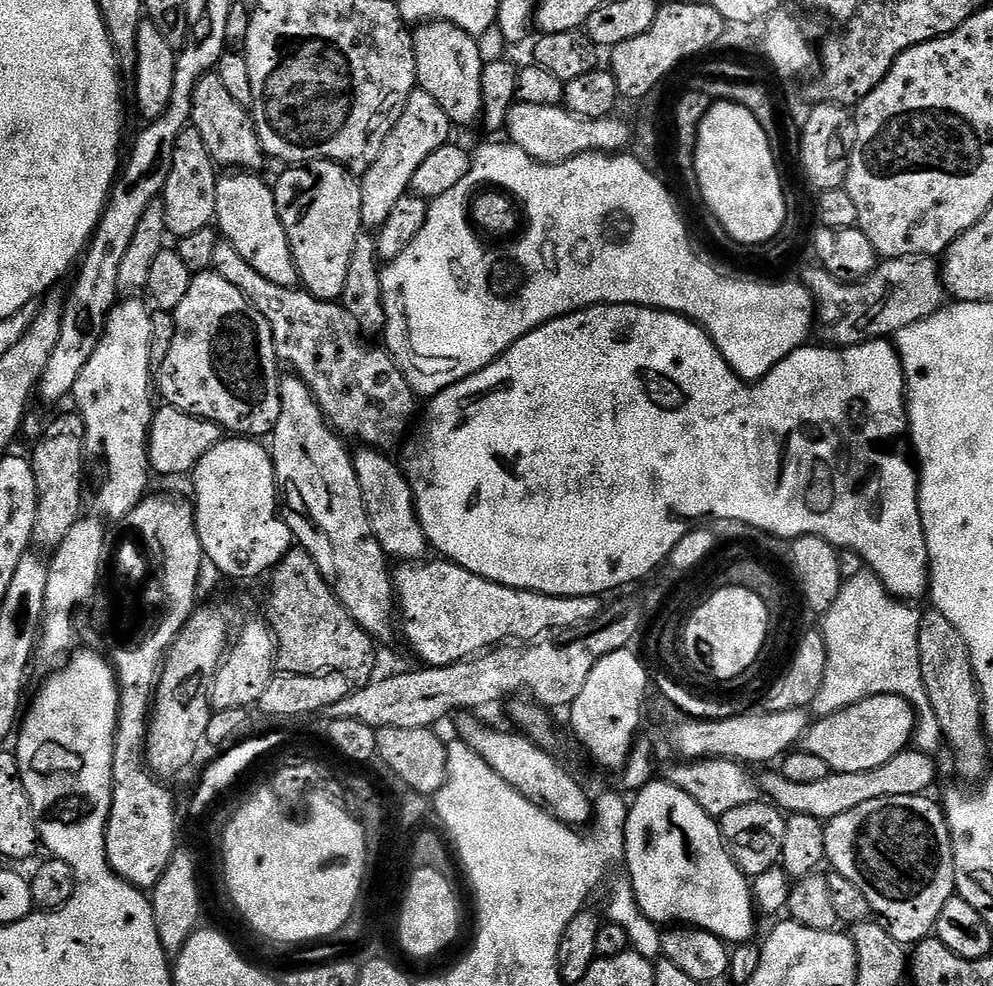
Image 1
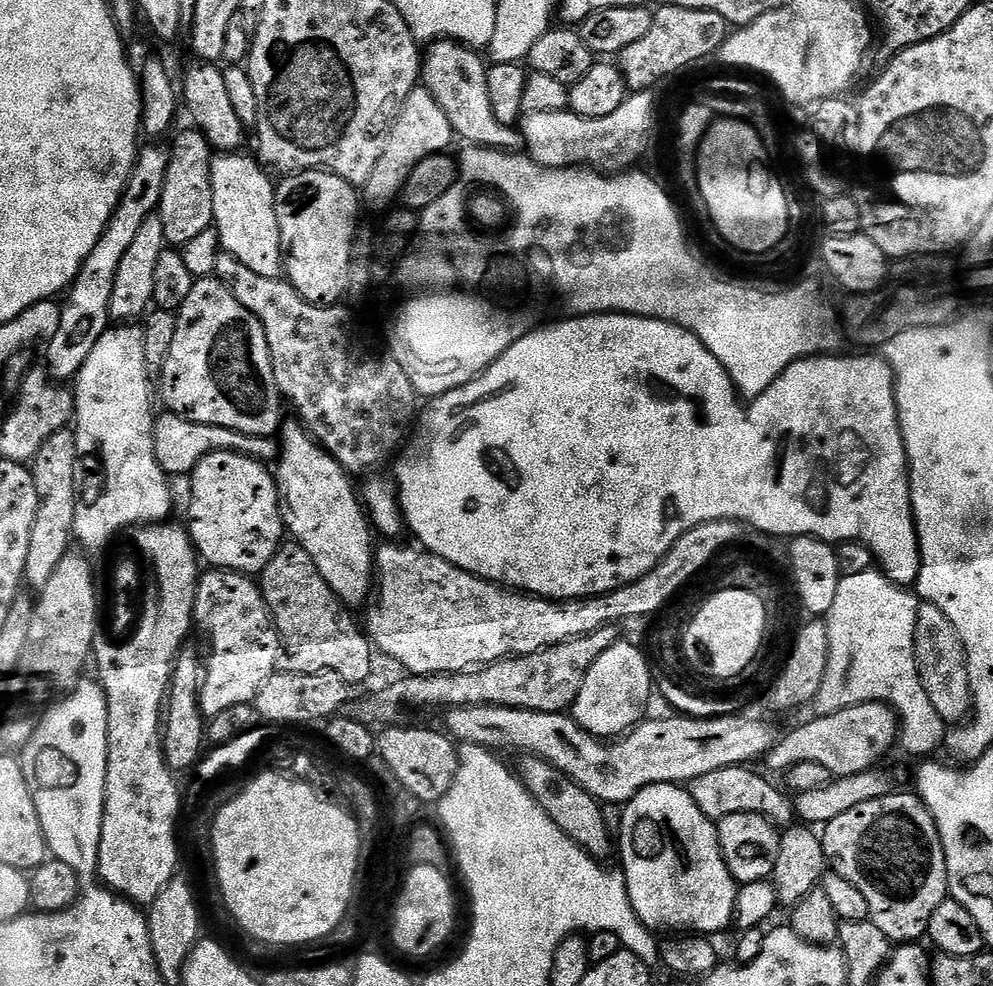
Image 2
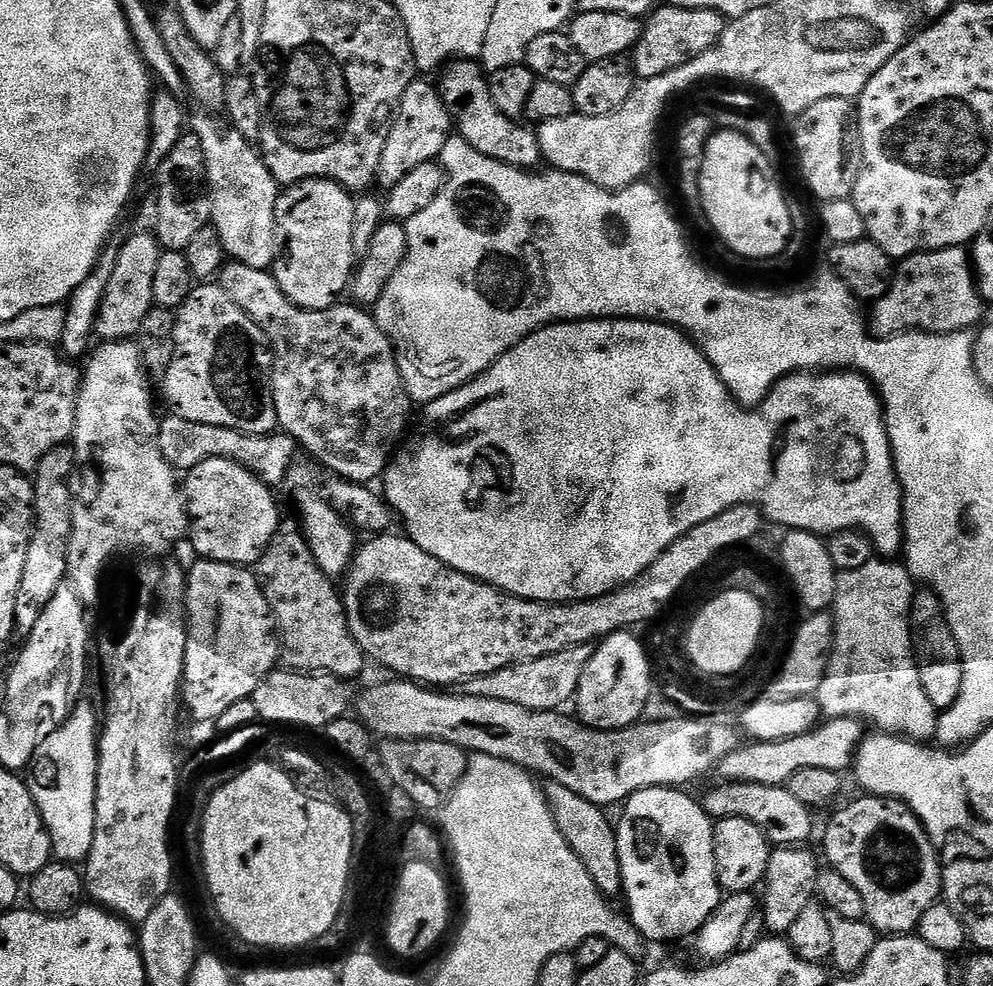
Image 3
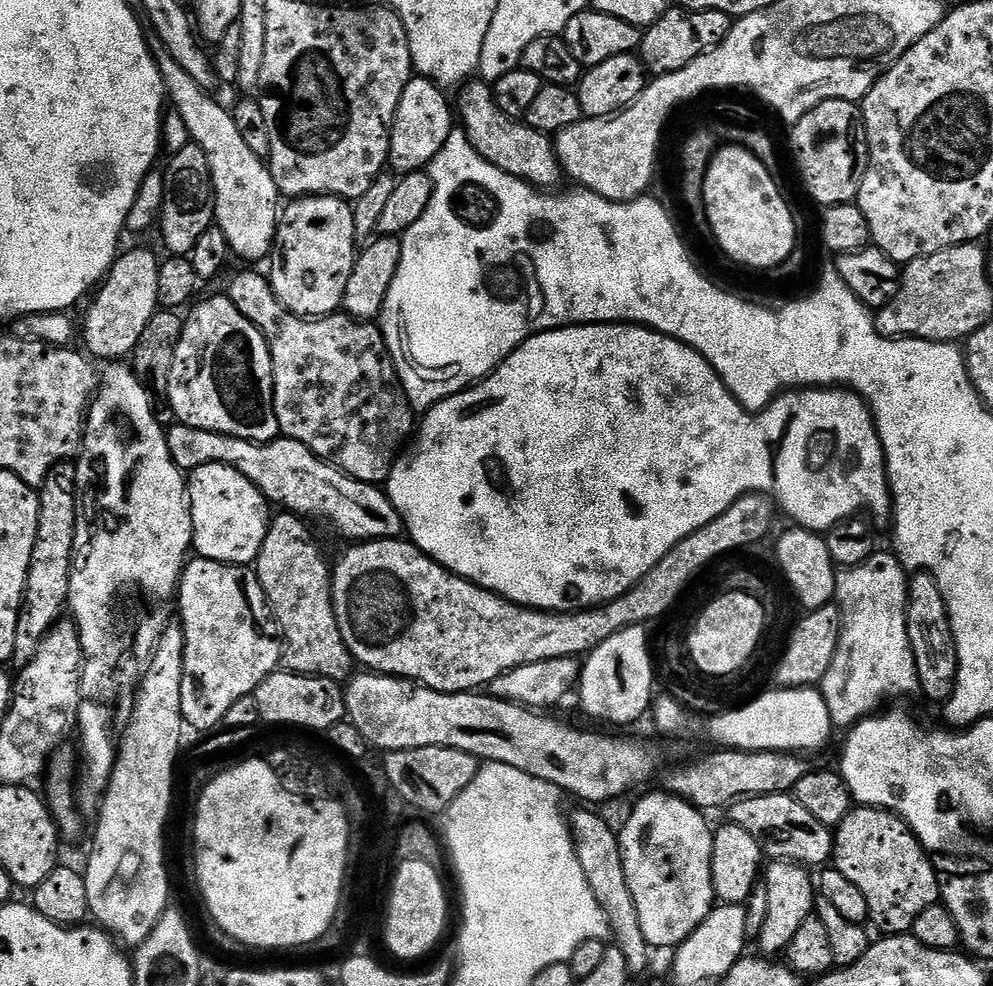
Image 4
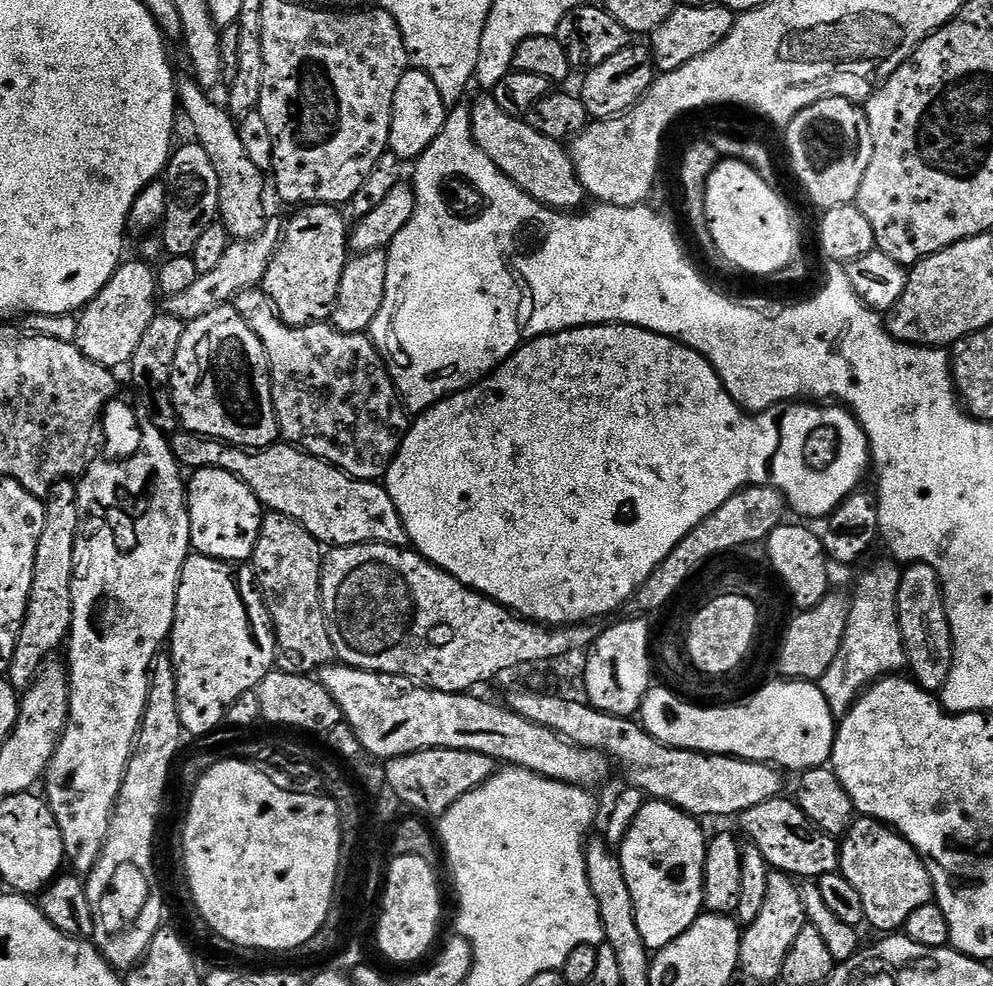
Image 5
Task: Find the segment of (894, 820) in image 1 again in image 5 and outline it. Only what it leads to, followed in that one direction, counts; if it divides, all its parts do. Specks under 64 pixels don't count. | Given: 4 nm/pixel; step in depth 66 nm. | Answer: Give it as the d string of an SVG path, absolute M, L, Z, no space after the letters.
M858 818L850 826L848 833L839 841L839 850L838 871L846 878L846 882L850 882L850 886L854 886L854 890L858 890L858 895L862 898L862 906L866 909L866 921L869 925L873 924L880 934L899 933L904 927L906 918L910 918L910 914L914 914L918 906L933 903L933 873L929 872L927 863L914 850L914 846L910 846L907 838L901 836L895 828L889 828L880 820Z

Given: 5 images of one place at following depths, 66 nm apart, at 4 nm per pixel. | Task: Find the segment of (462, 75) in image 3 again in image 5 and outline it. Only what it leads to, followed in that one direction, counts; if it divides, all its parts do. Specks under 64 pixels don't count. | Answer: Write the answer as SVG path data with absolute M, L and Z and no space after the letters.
M480 94L470 104L472 110L472 137L476 145L502 170L506 178L510 178L530 198L548 208L557 210L576 210L586 193L578 174L574 170L569 149L561 141L546 138L546 134L538 134L527 119L506 114L502 106L491 94Z

